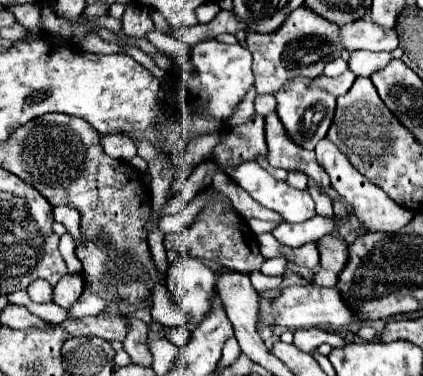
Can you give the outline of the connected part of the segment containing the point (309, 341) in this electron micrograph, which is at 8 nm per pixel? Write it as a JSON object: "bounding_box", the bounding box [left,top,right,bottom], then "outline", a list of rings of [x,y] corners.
{"bounding_box":[293,329,345,351],"outline":[[[299,329],[295,331],[295,341],[293,341],[301,351],[313,351],[317,349],[321,343],[329,343],[331,347],[343,347],[345,341],[333,333],[333,331],[323,331],[323,329]]]}

